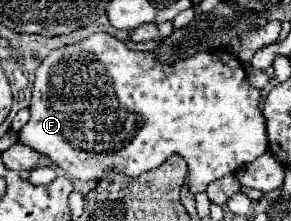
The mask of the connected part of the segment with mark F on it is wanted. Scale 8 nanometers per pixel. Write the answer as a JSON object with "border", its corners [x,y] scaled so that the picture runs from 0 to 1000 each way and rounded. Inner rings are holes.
{"border":[[[337,140],[337,149],[316,149],[309,167],[296,167],[275,195],[227,204],[206,231],[179,231],[144,276],[144,294],[124,312],[110,466],[103,466],[103,548],[76,575],[76,593],[62,602],[62,629],[69,629],[69,647],[124,674],[131,692],[165,701],[186,747],[234,774],[247,801],[261,801],[275,819],[344,819],[351,792],[364,792],[371,774],[399,774],[399,783],[419,783],[433,801],[474,801],[488,783],[557,747],[591,692],[612,692],[646,738],[646,819],[639,819],[646,873],[674,882],[674,873],[708,864],[708,846],[729,819],[763,810],[784,783],[825,774],[832,756],[845,756],[852,738],[866,738],[873,719],[887,719],[893,701],[907,701],[921,683],[914,548],[907,548],[907,520],[900,520],[900,493],[893,493],[893,457],[900,457],[900,412],[852,376],[845,312],[825,294],[825,276],[784,222],[770,222],[763,240],[674,240],[667,258],[639,258],[639,276],[605,276],[605,294],[557,294],[557,276],[543,276],[543,258],[529,258],[522,240],[454,231],[412,176]]]}

